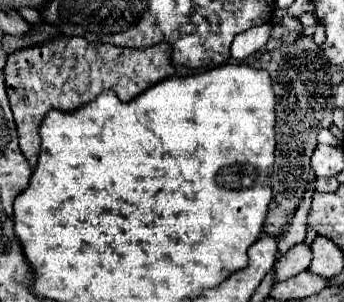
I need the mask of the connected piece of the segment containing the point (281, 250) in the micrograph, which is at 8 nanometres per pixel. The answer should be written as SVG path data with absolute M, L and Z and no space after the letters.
M310 183L306 187L306 195L296 211L296 217L292 221L292 227L288 229L288 233L283 238L278 240L278 255L276 260L280 258L290 247L296 245L296 243L302 243L304 237L306 237L306 215L308 215L308 209L310 209L310 201L312 201L312 193L314 193L314 183Z

